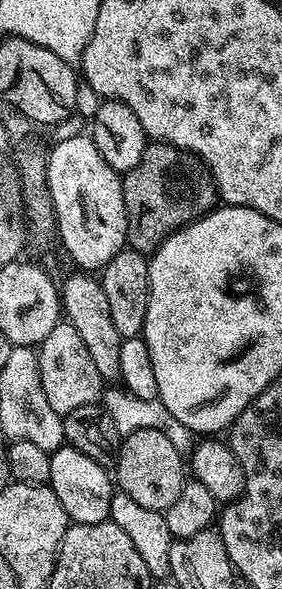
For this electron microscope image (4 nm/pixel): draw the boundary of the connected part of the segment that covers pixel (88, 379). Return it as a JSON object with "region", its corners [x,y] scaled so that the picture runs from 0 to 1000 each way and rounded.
{"region":[[[213,543],[188,564],[174,564],[174,570],[160,570],[160,577],[138,582],[131,599],[145,654],[188,698],[230,705],[259,699],[259,693],[333,689],[355,681],[372,660],[372,645],[330,620],[330,610],[316,606],[273,557],[259,557],[234,543]]]}

